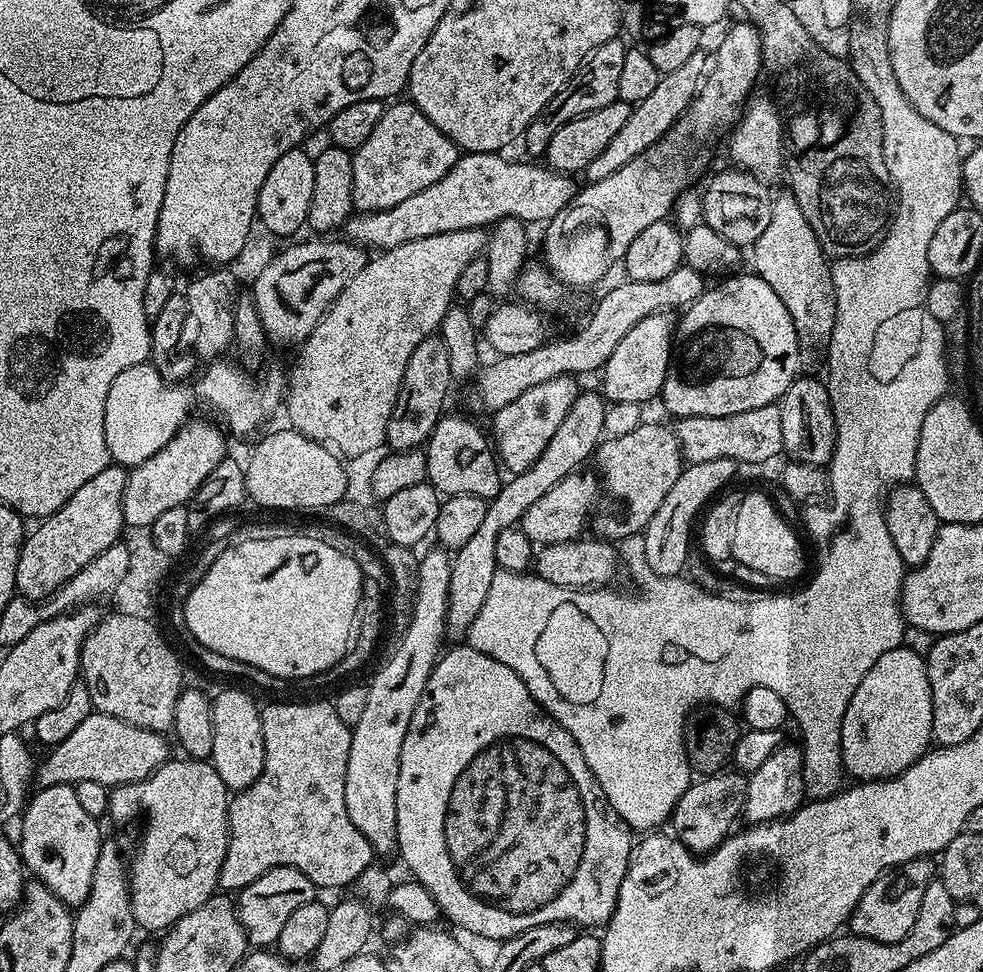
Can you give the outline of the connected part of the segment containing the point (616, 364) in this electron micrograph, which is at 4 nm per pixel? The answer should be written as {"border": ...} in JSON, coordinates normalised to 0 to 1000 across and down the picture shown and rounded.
{"border":[[[679,320],[666,321],[649,335],[645,335],[625,356],[625,364],[614,374],[612,388],[614,387],[614,399],[612,406],[615,413],[628,416],[629,414],[645,414],[652,418],[658,417],[658,412],[667,412],[670,408],[673,397],[678,393],[680,377],[684,372],[684,359],[686,357],[686,329]]]}

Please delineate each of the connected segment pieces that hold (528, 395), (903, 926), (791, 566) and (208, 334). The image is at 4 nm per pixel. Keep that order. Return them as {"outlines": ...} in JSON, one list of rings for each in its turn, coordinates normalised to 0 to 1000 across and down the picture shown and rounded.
{"outlines":[[[[575,385],[565,387],[562,391],[550,395],[544,395],[539,401],[535,401],[527,409],[523,409],[523,414],[519,414],[519,418],[511,418],[499,429],[501,444],[498,440],[498,449],[503,454],[503,464],[508,476],[516,485],[518,481],[518,487],[528,488],[539,479],[543,479],[543,475],[551,467],[551,463],[555,463],[560,451],[564,451],[564,442],[568,442],[568,438],[572,438],[572,430],[576,430],[576,426],[588,405],[588,398],[586,399],[586,395],[582,391],[585,390],[581,386]]],[[[947,884],[918,887],[911,893],[904,893],[895,900],[877,920],[871,935],[863,944],[862,954],[868,963],[880,963],[889,969],[918,969],[926,961],[926,953],[934,944],[942,912],[950,904],[950,889]]],[[[761,506],[753,510],[751,533],[747,533],[747,562],[744,575],[779,591],[782,599],[810,597],[818,588],[818,564],[810,547],[798,536],[798,531],[785,520],[777,506]]],[[[212,278],[204,284],[199,284],[191,292],[191,322],[188,334],[185,335],[184,359],[195,357],[199,366],[204,366],[208,372],[215,372],[227,367],[233,361],[238,350],[238,323],[240,322],[240,288],[232,278]]]]}

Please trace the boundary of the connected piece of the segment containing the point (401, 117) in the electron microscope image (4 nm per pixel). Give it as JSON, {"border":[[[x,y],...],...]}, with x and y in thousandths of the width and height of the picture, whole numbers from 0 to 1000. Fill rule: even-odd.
{"border":[[[407,105],[392,110],[389,121],[385,121],[385,130],[376,134],[376,142],[358,156],[358,213],[363,219],[392,218],[397,212],[405,212],[405,208],[413,208],[417,200],[442,191],[442,187],[456,178],[470,159],[462,145],[454,142],[423,107],[403,106]]]}

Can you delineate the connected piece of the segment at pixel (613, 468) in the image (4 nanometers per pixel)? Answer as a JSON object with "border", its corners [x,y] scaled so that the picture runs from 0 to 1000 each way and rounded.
{"border":[[[653,434],[641,442],[641,447],[633,447],[633,451],[617,450],[604,466],[613,505],[617,509],[620,506],[623,510],[639,510],[639,527],[635,523],[619,523],[615,527],[605,528],[605,550],[620,558],[633,558],[638,551],[654,548],[694,485],[692,456],[687,443],[683,439],[659,435]]]}

